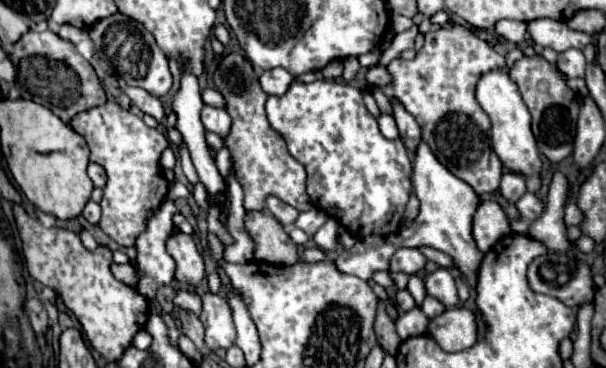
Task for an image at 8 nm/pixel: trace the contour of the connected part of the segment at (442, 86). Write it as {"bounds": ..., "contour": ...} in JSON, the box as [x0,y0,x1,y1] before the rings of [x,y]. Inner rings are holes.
{"bounds":[384,26,504,194],"contour":[[[468,26],[428,32],[424,46],[414,60],[396,58],[388,64],[392,84],[384,88],[384,94],[406,106],[418,120],[422,140],[432,148],[436,158],[454,176],[468,182],[476,194],[498,190],[502,178],[502,170],[490,170],[490,118],[476,100],[476,84],[482,74],[504,64],[504,56],[476,38]]]}

